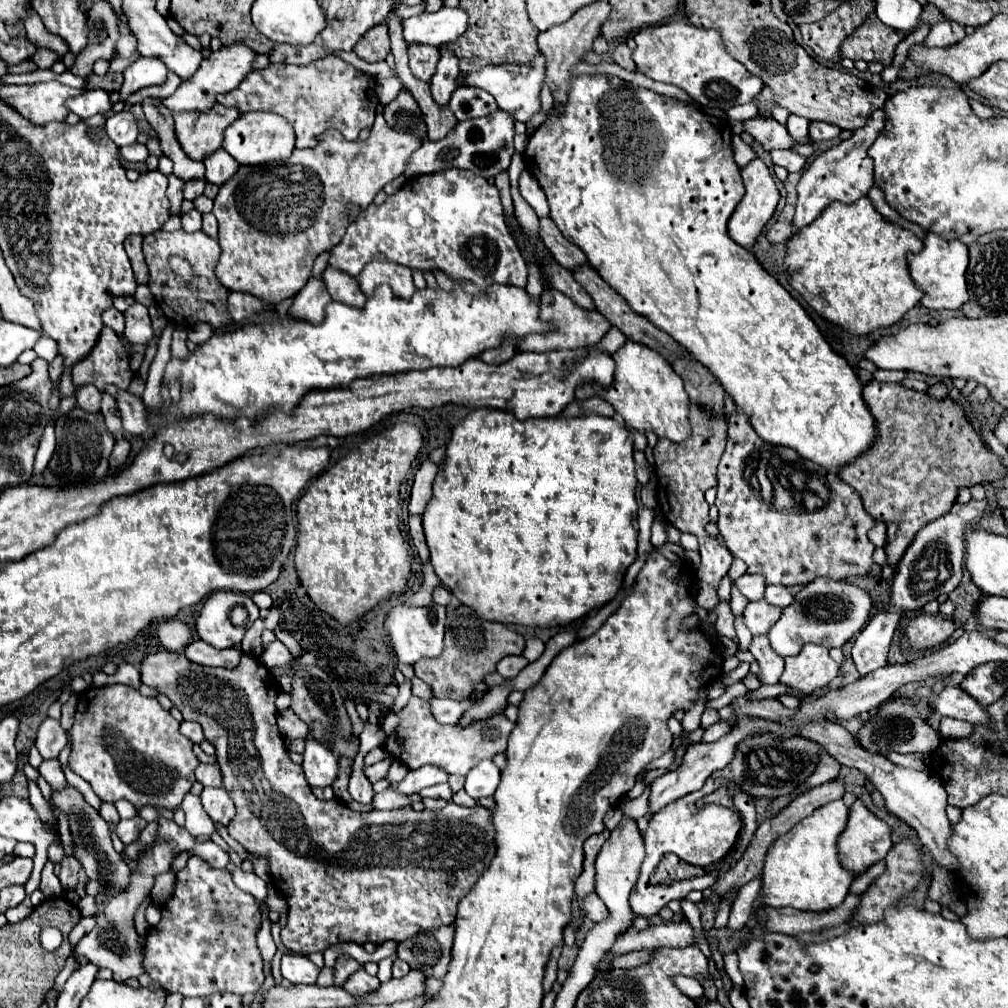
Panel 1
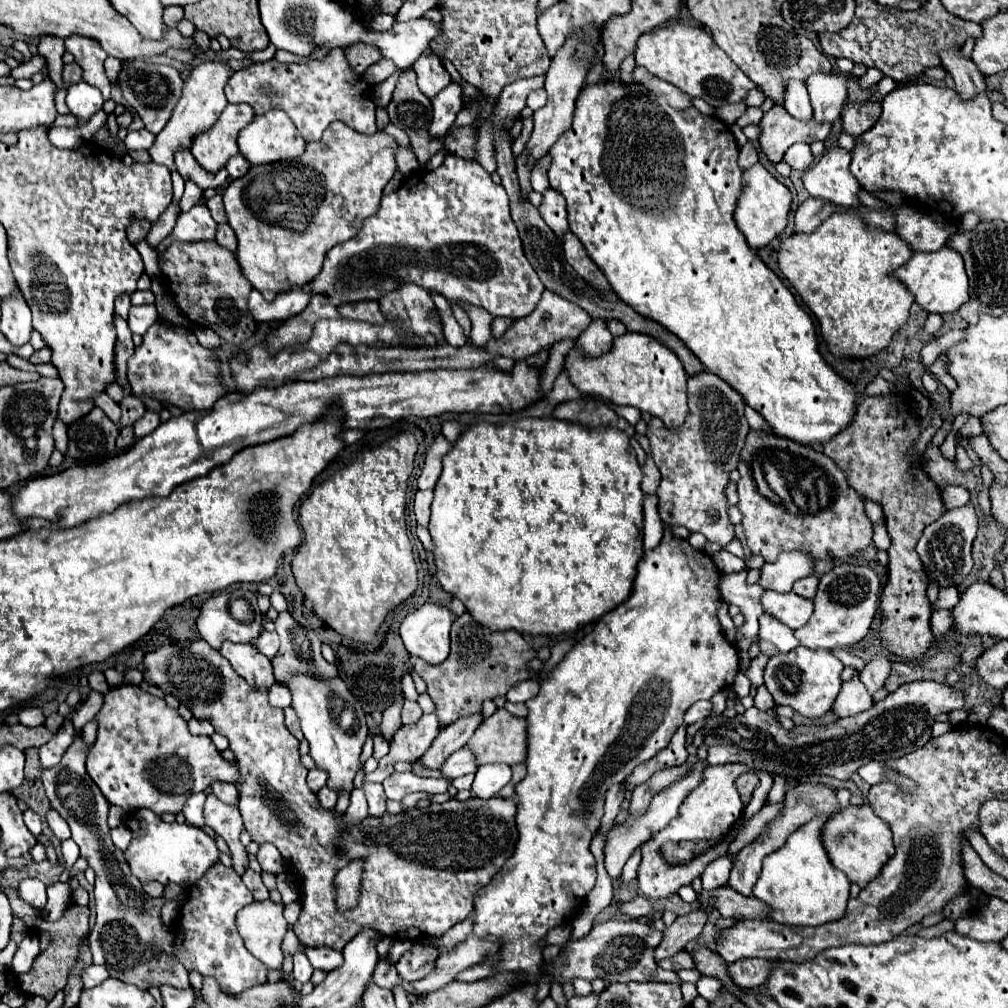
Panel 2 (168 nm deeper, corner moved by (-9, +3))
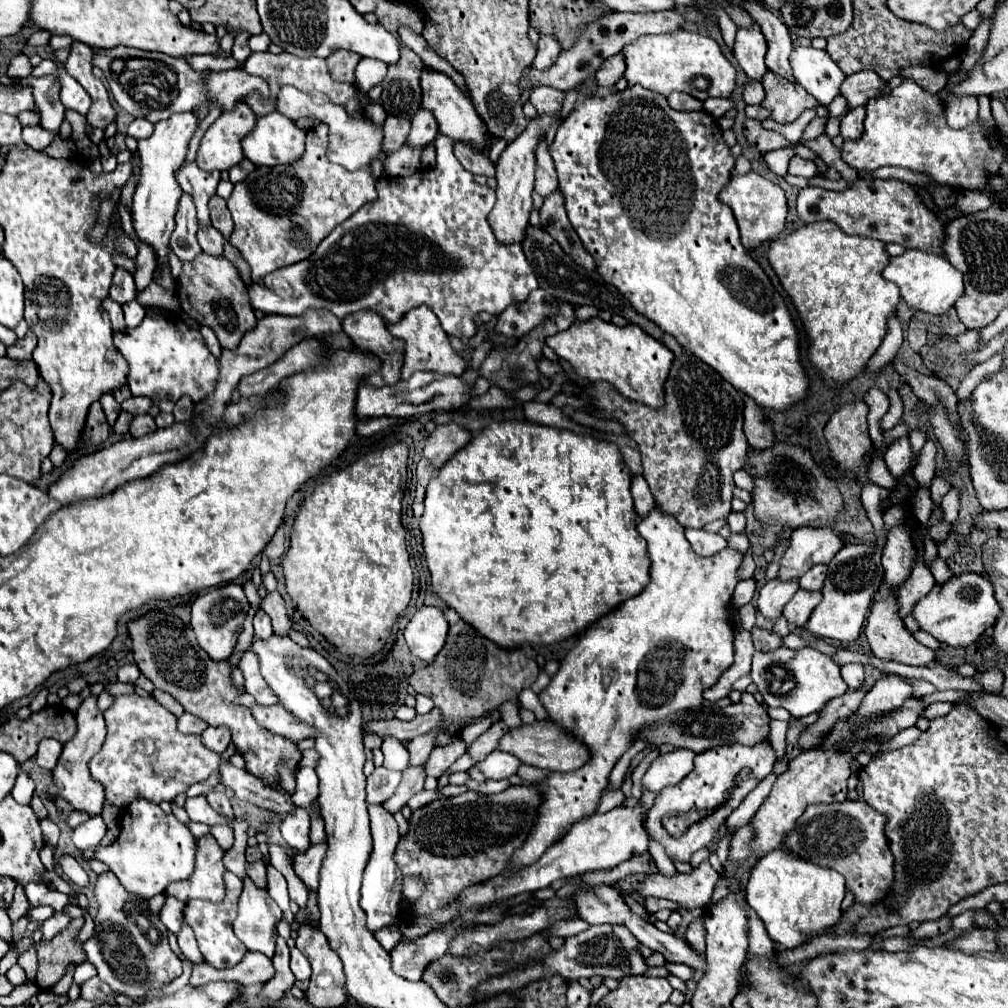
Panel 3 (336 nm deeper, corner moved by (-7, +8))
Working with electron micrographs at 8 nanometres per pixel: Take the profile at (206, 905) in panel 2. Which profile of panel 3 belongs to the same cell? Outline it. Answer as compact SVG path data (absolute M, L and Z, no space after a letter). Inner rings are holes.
M225 871L225 887L227 887L227 895L221 903L189 901L185 907L185 923L193 929L199 943L199 951L203 953L203 959L215 969L235 967L247 953L247 947L233 933L233 921L237 917L237 901L243 891L243 881L235 873Z

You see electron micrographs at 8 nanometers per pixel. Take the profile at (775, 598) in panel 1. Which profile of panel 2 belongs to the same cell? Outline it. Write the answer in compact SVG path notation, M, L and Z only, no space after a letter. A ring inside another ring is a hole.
M807 576L807 578L801 578L793 584L793 592L803 596L803 598L813 598L815 592L817 592L817 586L819 586L819 578L817 576Z

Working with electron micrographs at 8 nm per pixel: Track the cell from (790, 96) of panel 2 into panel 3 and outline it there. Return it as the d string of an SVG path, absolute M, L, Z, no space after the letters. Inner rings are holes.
M753 1L745 3L745 9L761 25L761 31L767 39L767 45L769 45L769 51L765 55L767 69L783 79L789 79L793 75L791 67L789 67L789 55L793 51L793 41L789 37L785 23L773 11L769 11Z

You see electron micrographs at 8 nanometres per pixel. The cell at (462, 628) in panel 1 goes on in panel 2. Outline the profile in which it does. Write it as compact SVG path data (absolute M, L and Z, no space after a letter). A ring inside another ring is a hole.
M463 614L453 622L451 628L451 652L445 662L431 666L423 660L411 658L415 672L427 682L427 692L437 708L439 728L447 728L463 716L481 712L485 700L505 696L513 684L529 680L533 670L527 662L535 658L535 650L515 630L491 632L487 626L475 622L471 614ZM499 662L499 664L497 664Z

